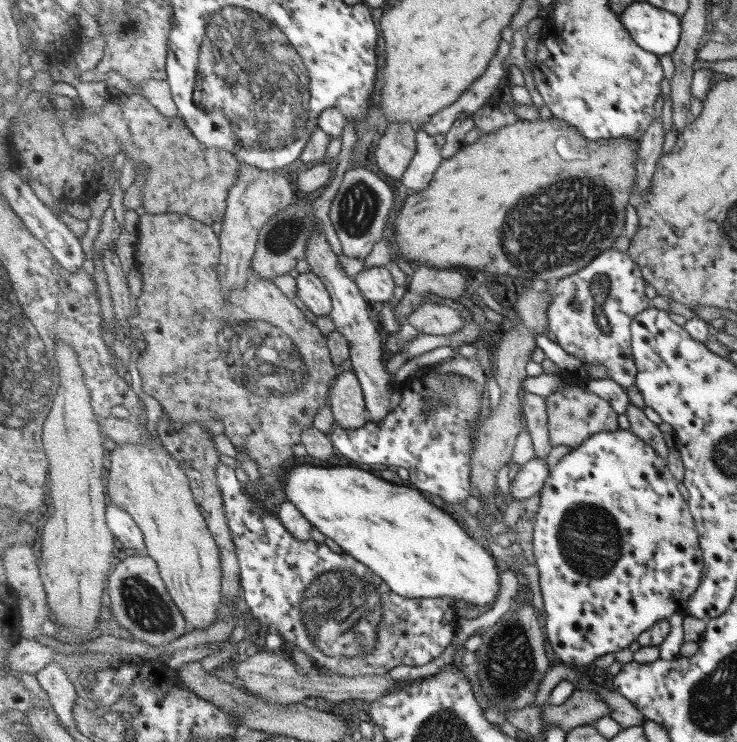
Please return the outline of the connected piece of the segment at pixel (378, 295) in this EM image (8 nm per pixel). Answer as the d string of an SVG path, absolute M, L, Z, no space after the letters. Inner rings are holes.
M387 266L365 268L354 279L364 296L376 307L387 306L388 301L395 296L397 284Z

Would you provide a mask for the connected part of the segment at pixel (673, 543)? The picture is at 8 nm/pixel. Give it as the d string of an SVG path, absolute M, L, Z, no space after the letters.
M619 429L594 434L583 442L581 446L567 453L560 463L554 466L551 475L547 478L545 486L540 491L540 506L535 512L533 546L538 569L538 582L543 598L546 616L544 618L545 634L554 654L562 664L585 666L592 664L597 658L605 654L617 652L628 648L633 641L638 641L643 633L653 629L658 622L667 620L673 614L686 616L686 607L697 594L699 585L706 570L703 558L701 534L695 524L694 515L691 514L690 503L683 498L677 488L675 476L671 474L665 457L655 450L654 446L645 442L639 435L631 431Z

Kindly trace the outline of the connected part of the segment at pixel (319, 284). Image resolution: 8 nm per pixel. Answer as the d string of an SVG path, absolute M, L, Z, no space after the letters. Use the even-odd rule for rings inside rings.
M312 271L301 273L296 282L297 296L311 308L311 312L315 312L317 316L330 317L333 310L331 294L319 275Z

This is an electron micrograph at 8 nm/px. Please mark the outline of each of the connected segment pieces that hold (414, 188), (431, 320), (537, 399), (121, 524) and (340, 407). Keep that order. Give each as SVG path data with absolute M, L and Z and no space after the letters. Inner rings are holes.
M424 129L418 132L415 157L400 180L405 193L422 192L429 187L437 169L444 162L436 137Z
M426 301L409 316L411 324L419 333L449 336L459 332L467 322L453 308Z
M525 393L522 403L524 423L533 437L536 458L546 459L555 447L551 440L549 406L547 406L546 398Z
M113 502L108 503L107 520L117 542L123 549L127 552L148 554L143 530L127 511Z
M354 370L339 375L330 390L329 403L335 420L348 429L362 429L370 424L366 396Z

